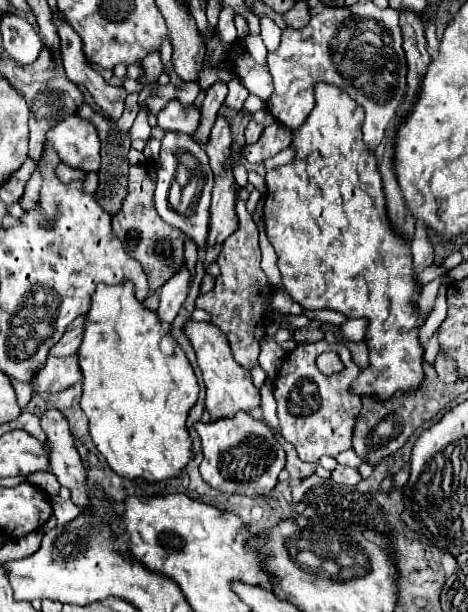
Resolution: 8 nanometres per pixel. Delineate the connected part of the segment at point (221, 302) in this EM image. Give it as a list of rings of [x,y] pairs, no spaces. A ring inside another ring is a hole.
[[[234,183],[236,193],[236,215],[238,215],[238,229],[232,237],[228,237],[222,245],[222,251],[216,259],[220,267],[220,277],[216,279],[216,287],[200,299],[196,299],[196,307],[204,309],[210,315],[210,323],[222,329],[226,335],[234,359],[248,371],[258,365],[260,355],[260,341],[266,337],[266,321],[260,321],[260,309],[272,309],[268,305],[266,295],[274,293],[272,283],[268,281],[266,273],[260,267],[260,253],[258,253],[258,227],[252,221],[246,201],[240,199],[240,185]]]

